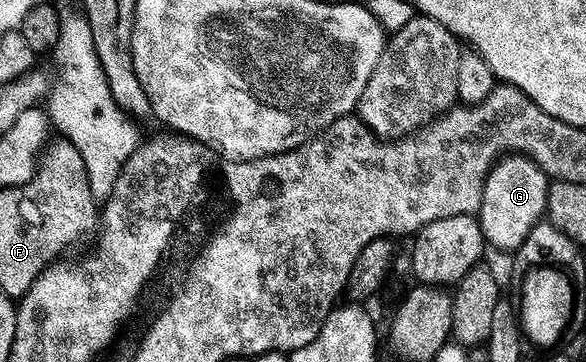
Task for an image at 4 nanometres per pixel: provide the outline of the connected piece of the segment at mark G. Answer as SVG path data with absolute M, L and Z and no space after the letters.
M512 153L500 159L483 183L483 200L477 212L484 240L508 253L518 251L536 223L544 218L548 186L548 175L526 155Z

